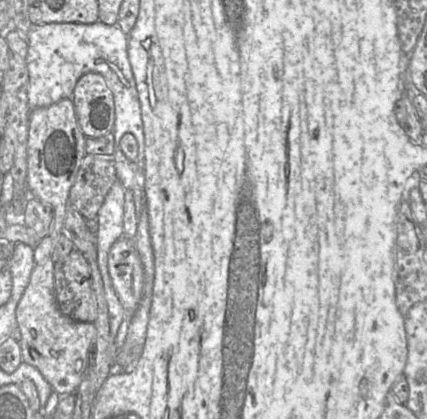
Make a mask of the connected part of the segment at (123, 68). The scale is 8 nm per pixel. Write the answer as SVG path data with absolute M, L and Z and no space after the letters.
M100 21L93 24L32 23L26 57L29 72L28 104L32 111L50 106L65 98L72 98L75 86L82 75L88 72L101 74L114 97L115 150L120 147L121 138L126 133L133 134L138 142L137 167L144 173L144 126L136 81L128 57L128 38L129 35L125 34L118 25L107 25Z

